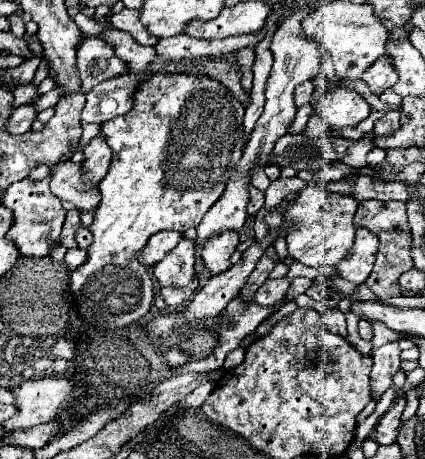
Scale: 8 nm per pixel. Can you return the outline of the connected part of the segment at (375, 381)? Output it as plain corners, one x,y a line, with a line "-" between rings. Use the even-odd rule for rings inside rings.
397,342
385,344
373,350
373,370
371,370
371,398
379,400
383,392
393,384
393,376
401,370
401,350

